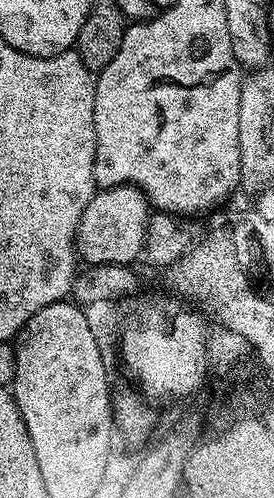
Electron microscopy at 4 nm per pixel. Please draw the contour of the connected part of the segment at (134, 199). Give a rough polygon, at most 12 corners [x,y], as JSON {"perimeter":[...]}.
{"perimeter":[[138,187],[97,190],[76,250],[88,265],[135,264],[148,237]]}

